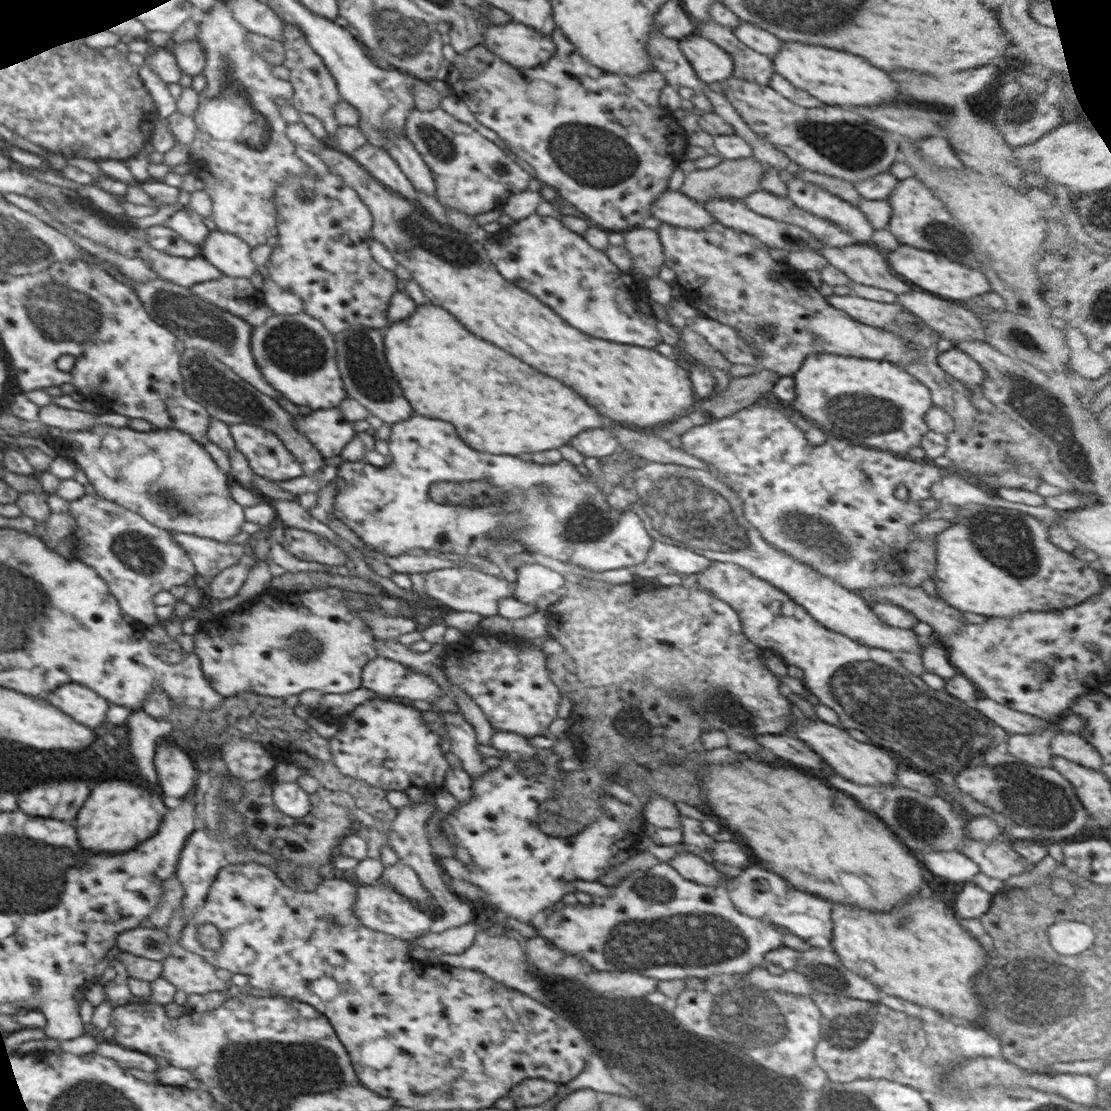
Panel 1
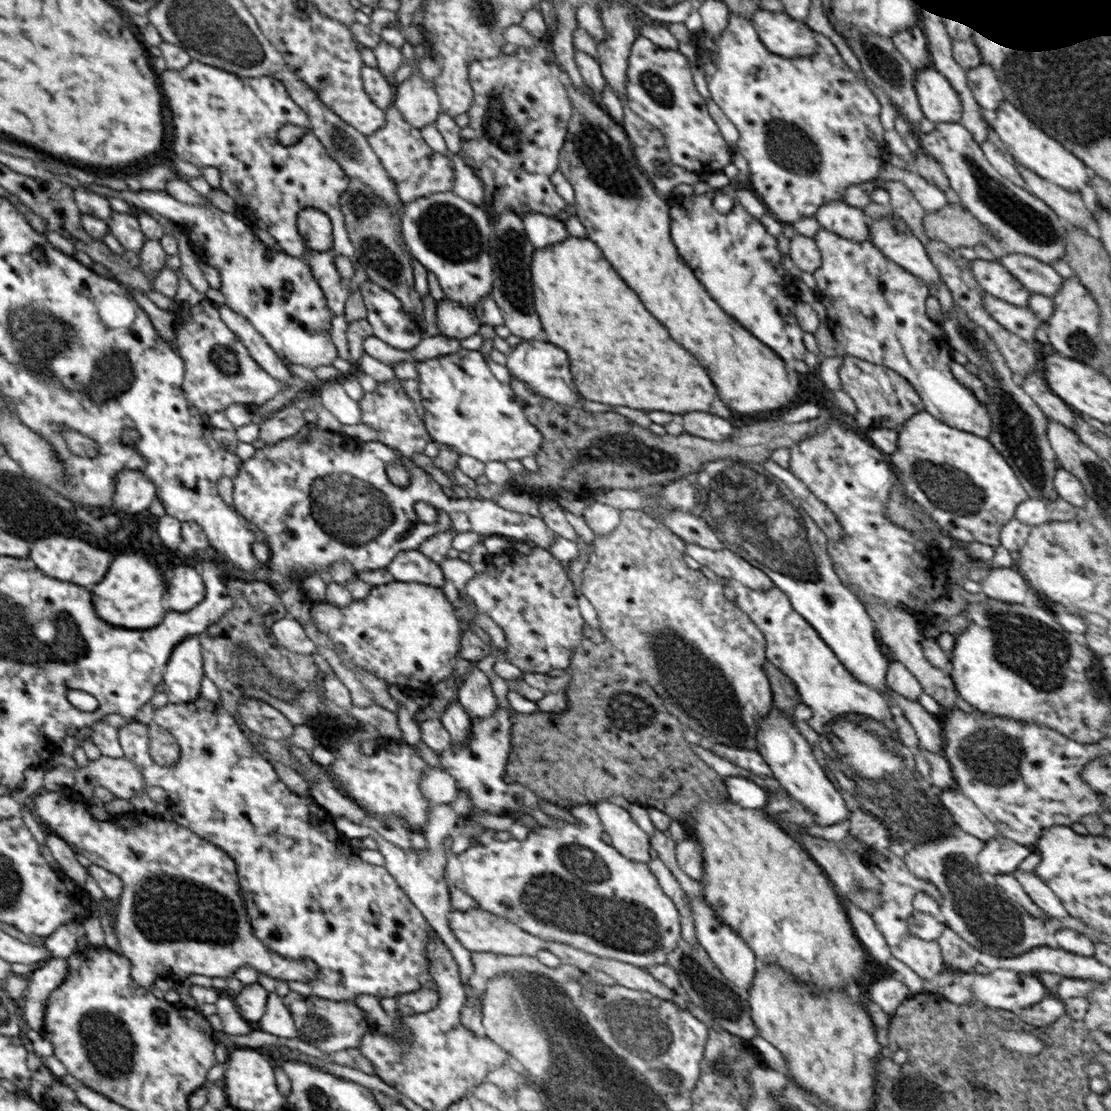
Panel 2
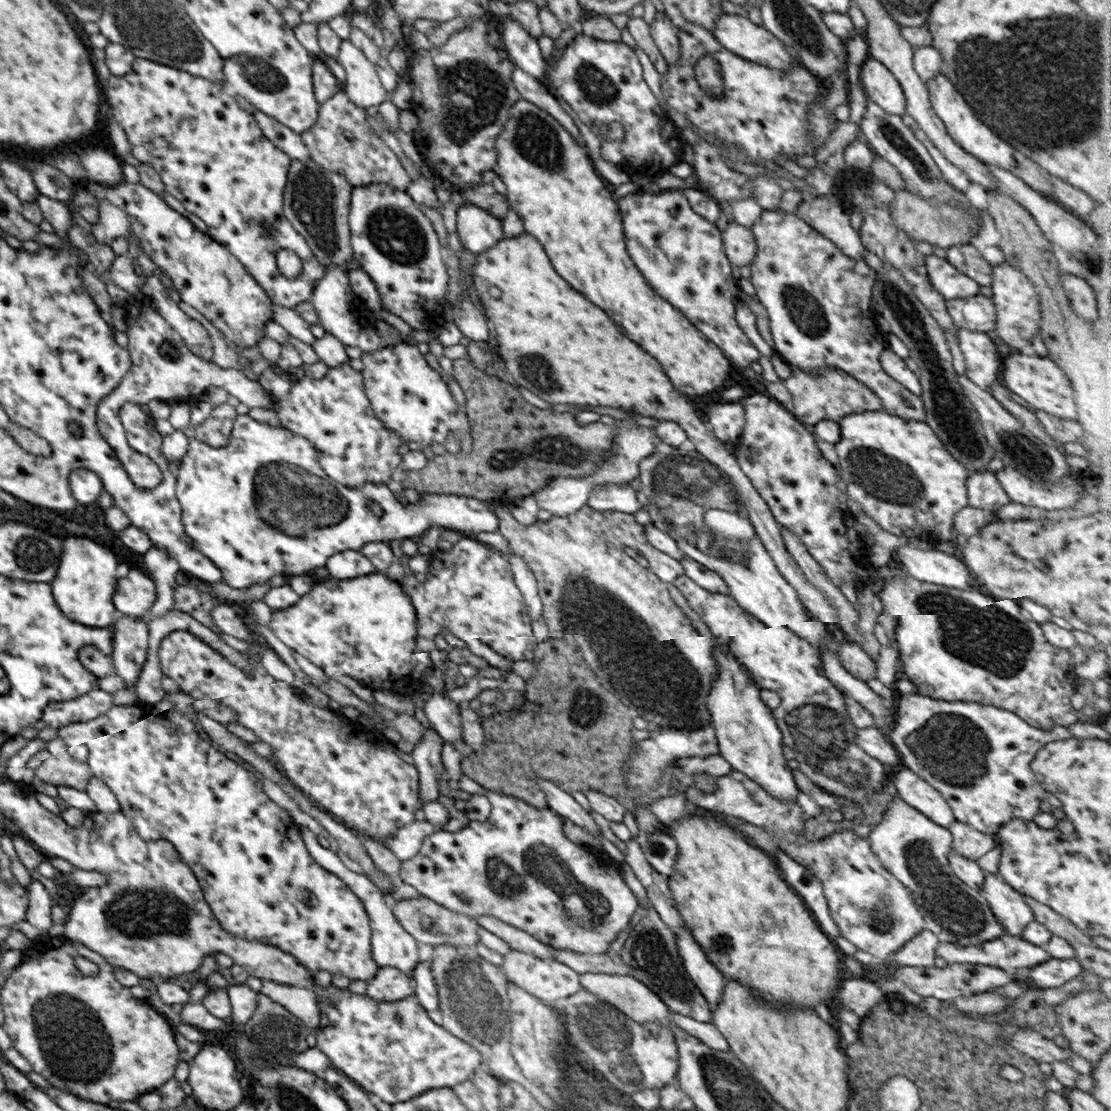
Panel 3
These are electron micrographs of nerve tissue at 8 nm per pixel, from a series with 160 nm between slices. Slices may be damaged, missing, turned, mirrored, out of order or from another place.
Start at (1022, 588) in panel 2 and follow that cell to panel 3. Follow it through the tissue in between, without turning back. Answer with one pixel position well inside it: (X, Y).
(931, 565)

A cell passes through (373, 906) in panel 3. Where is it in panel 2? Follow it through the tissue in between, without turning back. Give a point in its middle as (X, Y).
(438, 1061)

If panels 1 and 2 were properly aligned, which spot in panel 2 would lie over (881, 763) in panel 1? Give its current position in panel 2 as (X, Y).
(853, 825)

